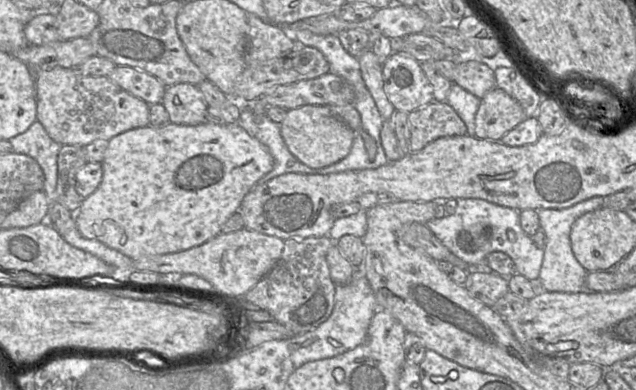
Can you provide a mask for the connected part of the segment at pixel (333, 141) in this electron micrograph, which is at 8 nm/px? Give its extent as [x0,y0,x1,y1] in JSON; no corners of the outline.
[280,105,355,169]

